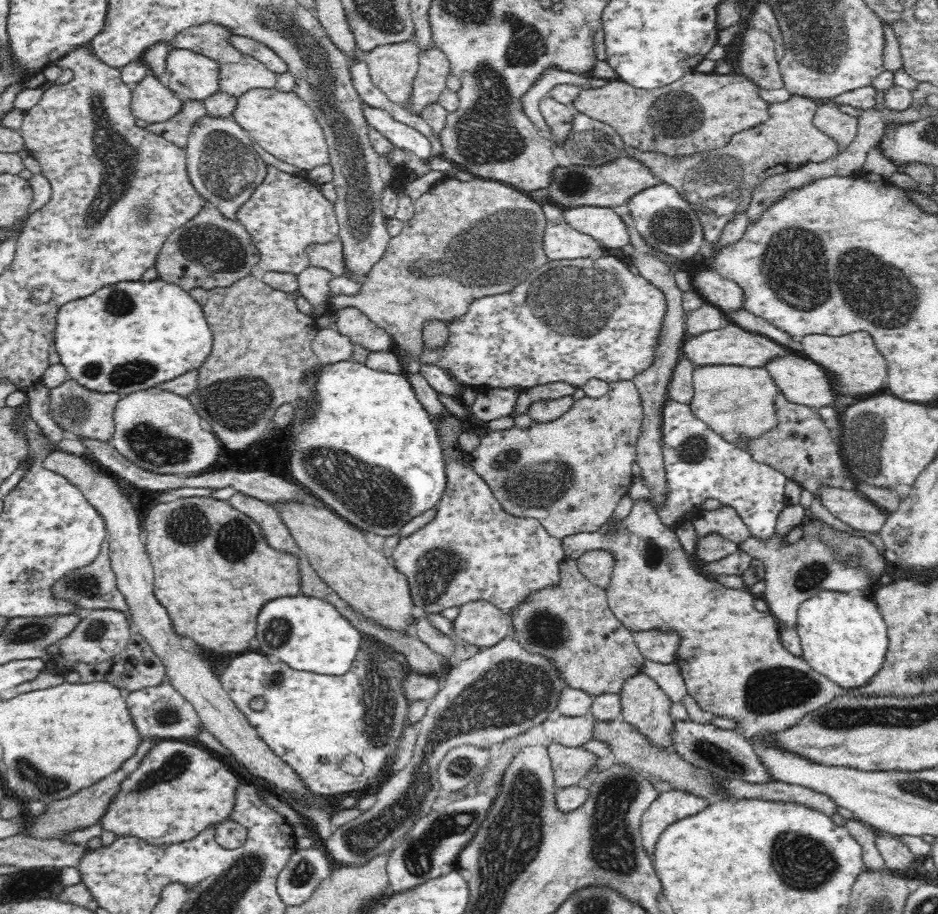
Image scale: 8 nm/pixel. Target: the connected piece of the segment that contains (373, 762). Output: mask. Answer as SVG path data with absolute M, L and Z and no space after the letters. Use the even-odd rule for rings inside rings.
M362 636L354 664L344 676L293 670L282 661L254 650L242 652L232 658L218 678L240 712L256 729L258 736L270 746L270 750L278 758L282 758L282 761L302 779L308 791L324 798L366 788L370 784L370 778L376 778L384 770L388 758L392 758L408 722L410 702L402 688L408 671L403 669L400 663L394 662L392 655L384 650L385 645L368 642L366 637ZM254 696L262 696L266 700L270 714L258 714L248 707L248 702ZM348 754L358 756L363 762L364 769L360 775L348 774L340 767L340 760Z

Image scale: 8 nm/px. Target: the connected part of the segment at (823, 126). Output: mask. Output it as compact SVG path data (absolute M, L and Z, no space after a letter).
M819 104L813 125L836 141L838 148L834 156L846 150L858 132L857 119L844 114L834 105Z

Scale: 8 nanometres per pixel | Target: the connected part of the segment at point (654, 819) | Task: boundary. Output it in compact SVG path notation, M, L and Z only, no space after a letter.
M660 790L658 798L650 804L641 818L640 832L642 844L648 854L652 854L658 837L676 820L698 814L712 802L710 798L696 796L685 790Z

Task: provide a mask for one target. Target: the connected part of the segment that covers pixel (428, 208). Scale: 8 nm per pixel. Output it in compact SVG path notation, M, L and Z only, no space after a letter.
M454 177L442 178L413 203L414 216L403 224L400 234L391 237L382 258L363 278L360 292L352 296L332 294L329 298L333 310L344 306L360 309L374 324L391 335L394 344L407 348L411 361L404 366L405 374L421 370L416 356L425 344L422 337L426 320L438 318L448 323L464 314L476 298L510 291L549 260L543 251L546 217L542 212L542 203L507 184L482 177L466 182Z

